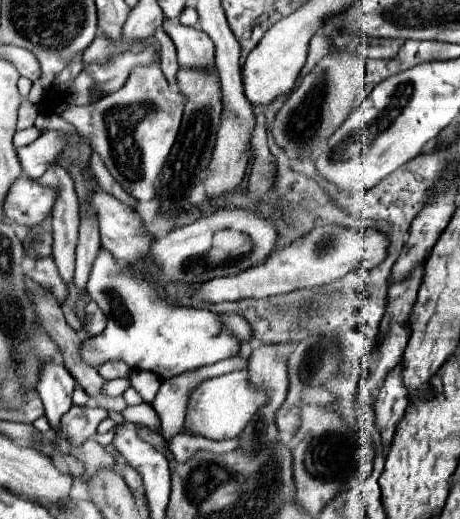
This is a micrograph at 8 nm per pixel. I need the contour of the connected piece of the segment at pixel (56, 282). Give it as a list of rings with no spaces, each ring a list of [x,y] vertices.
[[[37,258],[35,268],[31,270],[31,280],[37,282],[39,286],[51,290],[59,304],[63,304],[67,300],[67,296],[69,296],[67,284],[59,276],[59,270],[57,270],[53,258]]]

